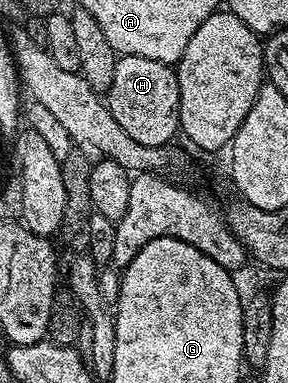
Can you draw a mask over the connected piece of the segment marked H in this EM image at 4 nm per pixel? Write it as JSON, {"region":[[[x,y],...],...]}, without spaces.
{"region":[[[119,56],[116,63],[116,76],[108,94],[108,104],[112,119],[136,139],[148,147],[169,146],[170,141],[180,133],[178,112],[180,111],[180,87],[177,72],[171,66],[156,59]]]}

